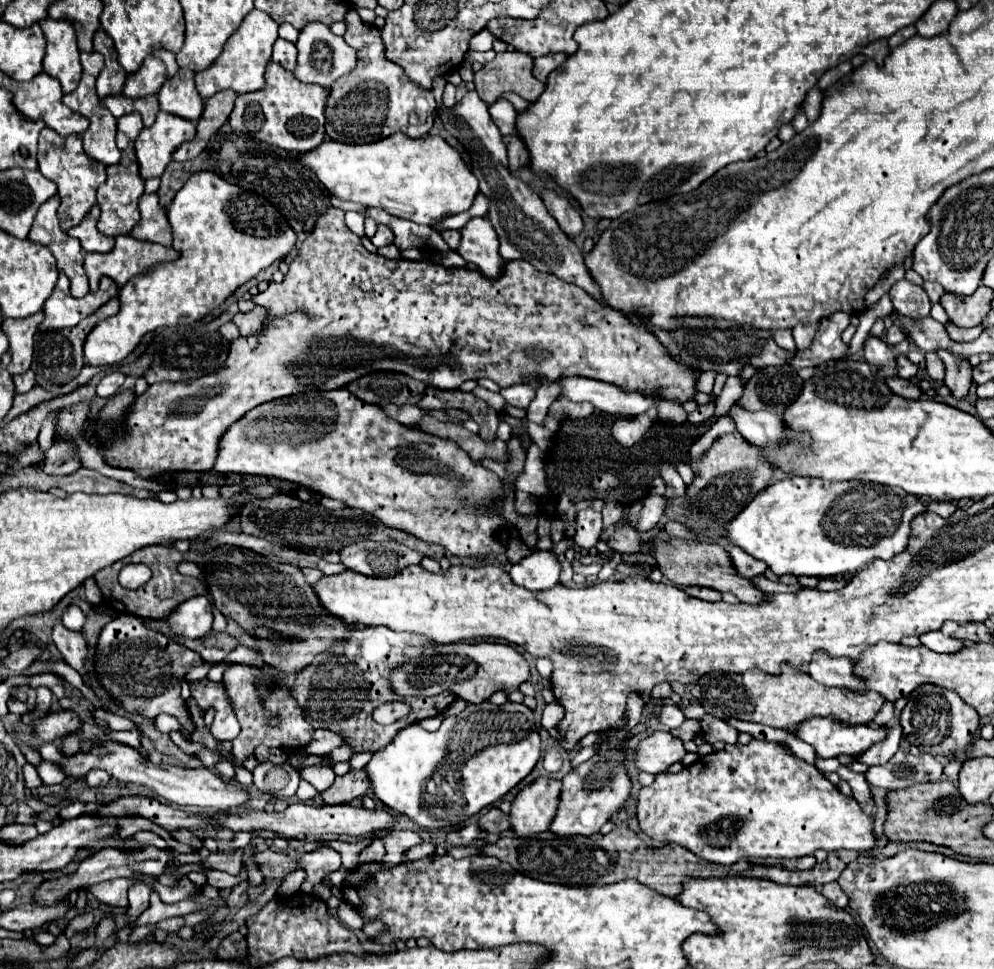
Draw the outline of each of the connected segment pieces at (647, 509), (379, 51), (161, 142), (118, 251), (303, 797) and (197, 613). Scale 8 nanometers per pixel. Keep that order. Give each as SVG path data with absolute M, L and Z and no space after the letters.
M650 494L646 500L644 500L644 510L642 514L638 516L638 522L634 524L636 530L640 532L646 532L650 528L654 528L658 524L660 518L664 518L664 510L668 508L668 498L666 496L660 496L660 494Z
M352 8L348 14L346 14L346 34L344 34L344 40L358 50L358 66L356 70L352 70L350 74L338 78L332 88L330 88L330 98L328 98L328 104L326 104L326 134L332 138L332 140L338 140L338 142L346 142L346 144L366 144L366 142L376 142L376 140L382 140L390 134L396 134L396 132L402 132L410 138L422 138L428 134L428 130L432 128L432 122L436 118L436 100L432 96L430 90L426 88L420 88L416 86L402 70L402 66L390 62L386 56L384 56L384 42L380 38L380 30L376 26L370 26L370 24L364 24L360 20L360 16L356 14L356 10Z
M158 112L156 122L136 138L136 156L144 180L162 176L174 150L196 136L196 126L180 116Z
M118 236L112 252L108 252L108 254L86 254L84 256L84 270L86 270L88 280L90 280L90 292L98 290L98 282L102 276L112 278L116 282L116 286L122 288L132 276L146 272L150 266L154 266L158 262L172 262L176 256L178 254L172 248L152 244L152 242L138 242L136 238L130 238L130 236Z
M300 780L300 788L298 788L298 792L296 792L296 798L300 800L300 802L306 802L306 800L310 800L310 798L314 798L318 792L316 792L316 788L312 786L312 784L308 784L306 780Z
M196 596L192 600L186 600L182 606L178 606L166 620L154 620L150 628L166 634L182 634L186 638L200 638L212 630L214 622L214 612L212 612L212 602L206 596Z

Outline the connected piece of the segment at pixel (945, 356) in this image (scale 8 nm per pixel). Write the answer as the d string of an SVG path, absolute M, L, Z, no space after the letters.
M936 350L936 354L942 358L942 362L946 366L944 384L950 388L950 392L956 398L964 398L972 384L970 362L960 362L960 358L956 358L956 354L948 354L948 350Z

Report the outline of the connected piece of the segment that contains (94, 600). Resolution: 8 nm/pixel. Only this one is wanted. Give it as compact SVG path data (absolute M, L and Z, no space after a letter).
M88 578L88 582L84 582L84 588L86 588L86 600L94 606L98 606L102 602L102 593L98 588L94 578Z

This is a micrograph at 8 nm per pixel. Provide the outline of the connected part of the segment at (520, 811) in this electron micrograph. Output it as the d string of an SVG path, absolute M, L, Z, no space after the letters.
M544 776L536 778L516 794L510 816L518 836L530 838L548 830L556 816L556 806L560 804L560 786L560 780Z

